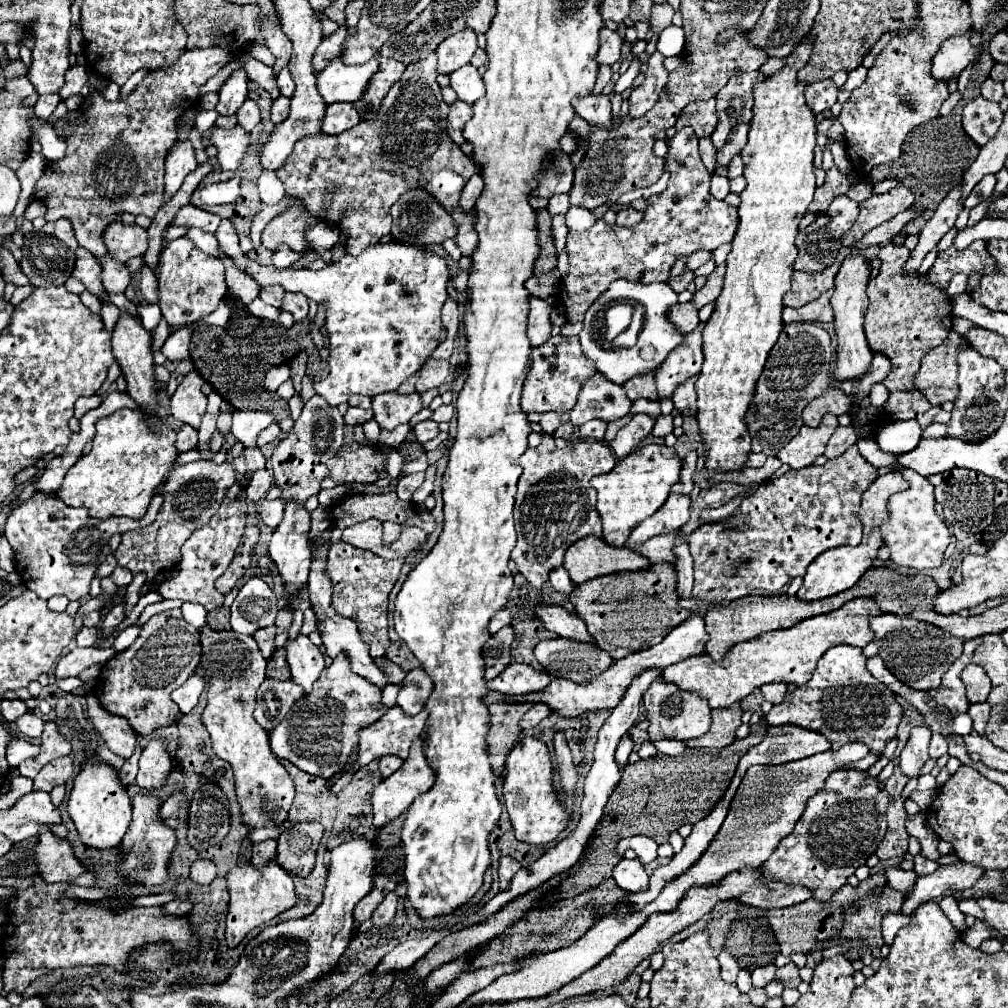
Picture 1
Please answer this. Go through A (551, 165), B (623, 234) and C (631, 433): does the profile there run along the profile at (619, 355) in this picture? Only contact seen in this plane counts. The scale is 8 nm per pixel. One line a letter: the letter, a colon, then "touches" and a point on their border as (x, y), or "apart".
A: apart
B: touches (625, 279)
C: apart

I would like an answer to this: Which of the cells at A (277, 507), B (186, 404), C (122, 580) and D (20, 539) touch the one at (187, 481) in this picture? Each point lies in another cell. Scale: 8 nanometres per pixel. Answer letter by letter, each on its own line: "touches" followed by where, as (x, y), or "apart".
A: apart
B: apart
C: touches (126, 568)
D: touches (154, 519)

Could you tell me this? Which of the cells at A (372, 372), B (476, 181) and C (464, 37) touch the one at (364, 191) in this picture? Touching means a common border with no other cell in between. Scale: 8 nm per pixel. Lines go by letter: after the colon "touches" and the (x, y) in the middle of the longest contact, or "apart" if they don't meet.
A: touches (363, 250)
B: touches (460, 195)
C: touches (437, 62)

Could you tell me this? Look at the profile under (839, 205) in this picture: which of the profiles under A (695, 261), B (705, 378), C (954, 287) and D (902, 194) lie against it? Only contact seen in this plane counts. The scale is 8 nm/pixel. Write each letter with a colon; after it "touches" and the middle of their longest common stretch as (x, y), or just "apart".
A: apart
B: touches (797, 250)
C: apart
D: touches (851, 226)

